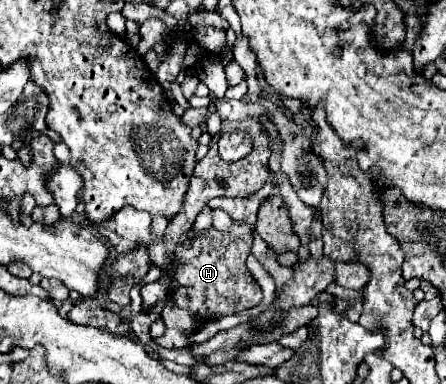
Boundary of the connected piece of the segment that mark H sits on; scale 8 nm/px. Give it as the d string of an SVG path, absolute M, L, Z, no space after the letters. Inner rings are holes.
M237 225L229 229L229 233L221 233L215 227L205 233L205 237L197 237L193 245L181 249L181 257L185 257L185 265L177 269L173 275L173 285L169 287L169 297L181 307L189 311L197 311L203 317L223 317L233 315L243 309L251 309L259 305L263 295L259 293L259 285L251 279L245 259L251 251L253 233L247 225Z

